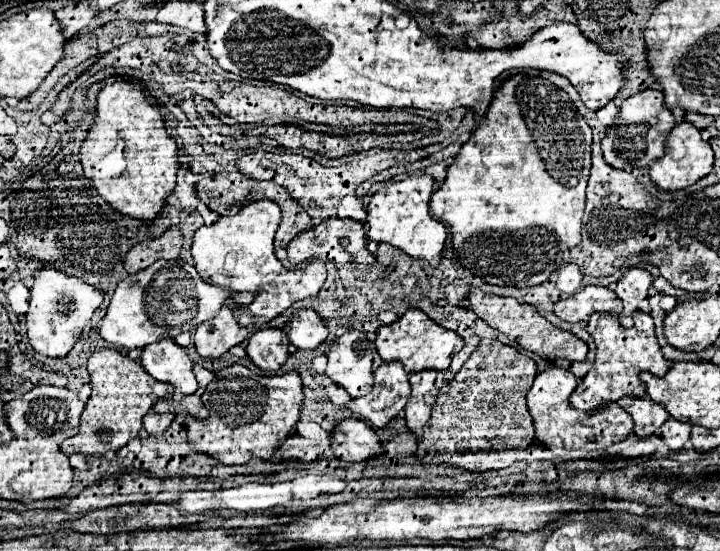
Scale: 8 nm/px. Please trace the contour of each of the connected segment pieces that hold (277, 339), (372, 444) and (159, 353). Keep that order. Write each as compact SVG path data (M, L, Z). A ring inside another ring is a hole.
M258 330L250 338L246 354L260 370L276 372L288 360L288 336L284 330Z
M344 420L332 434L332 450L340 460L364 462L382 456L382 442L366 422Z
M170 338L148 344L148 348L144 348L140 364L152 378L172 384L182 394L194 394L198 390L198 382L192 374L190 356Z

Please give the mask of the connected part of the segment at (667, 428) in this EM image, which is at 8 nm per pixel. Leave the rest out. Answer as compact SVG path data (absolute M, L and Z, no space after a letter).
M668 418L662 426L662 438L666 442L666 446L672 450L672 452L678 452L684 448L684 444L688 442L690 438L690 430L692 430L692 424L684 424L680 420L672 420Z

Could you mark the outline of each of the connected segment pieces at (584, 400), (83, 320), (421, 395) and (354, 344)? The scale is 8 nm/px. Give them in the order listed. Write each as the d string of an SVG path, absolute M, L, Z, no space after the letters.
M636 312L634 314L634 326L632 328L622 328L620 324L604 324L600 332L594 336L596 344L596 360L590 372L582 378L578 388L570 396L570 404L576 410L592 412L600 408L602 404L616 402L622 396L632 396L632 398L642 398L646 396L646 386L640 384L640 372L650 372L654 376L664 376L670 368L670 364L664 360L656 334L654 334L654 320L646 312Z
M42 268L34 274L34 286L30 288L30 312L26 314L28 342L30 346L48 358L64 358L80 338L84 326L104 302L102 290L86 284L82 278L70 276L54 268Z
M434 370L410 374L412 396L404 408L404 420L408 430L416 434L416 438L422 436L422 426L430 420L430 410L438 396L438 388L434 386L434 380L436 380Z
M350 330L336 340L328 352L326 374L352 398L364 396L372 390L372 352L374 344L358 332Z

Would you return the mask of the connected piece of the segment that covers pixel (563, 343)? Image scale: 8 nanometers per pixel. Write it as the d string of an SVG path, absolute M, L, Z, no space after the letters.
M472 288L468 292L468 300L470 300L470 310L478 318L482 318L488 326L496 328L498 332L502 332L504 336L508 336L510 340L514 340L516 344L520 344L528 352L534 352L546 360L548 358L562 358L568 362L582 362L588 354L588 346L584 340L580 340L578 336L574 336L570 332L564 332L564 330L552 326L530 304L520 304L516 298L490 296L486 292L480 292L480 288Z

